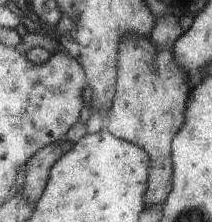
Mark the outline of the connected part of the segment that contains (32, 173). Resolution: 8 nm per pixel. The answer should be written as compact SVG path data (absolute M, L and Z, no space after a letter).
M67 139L54 143L41 150L27 166L23 192L36 205L46 194L51 179L52 169L64 158L75 145Z

